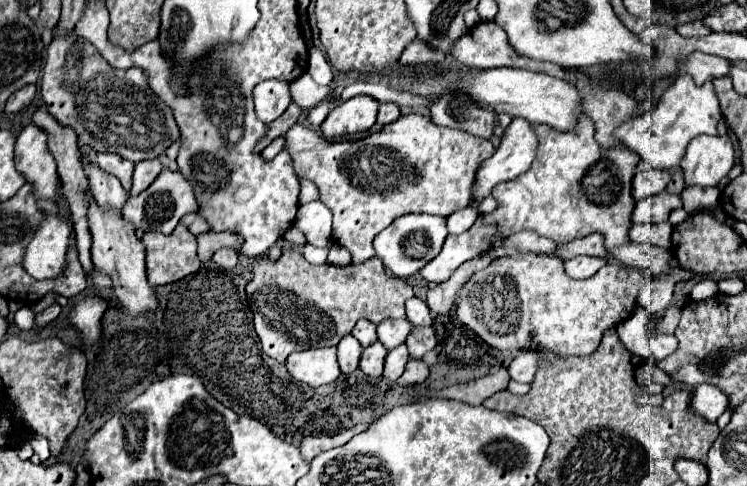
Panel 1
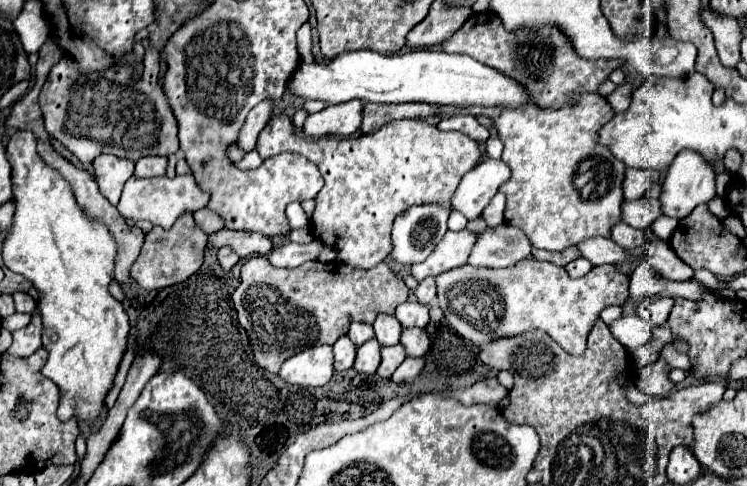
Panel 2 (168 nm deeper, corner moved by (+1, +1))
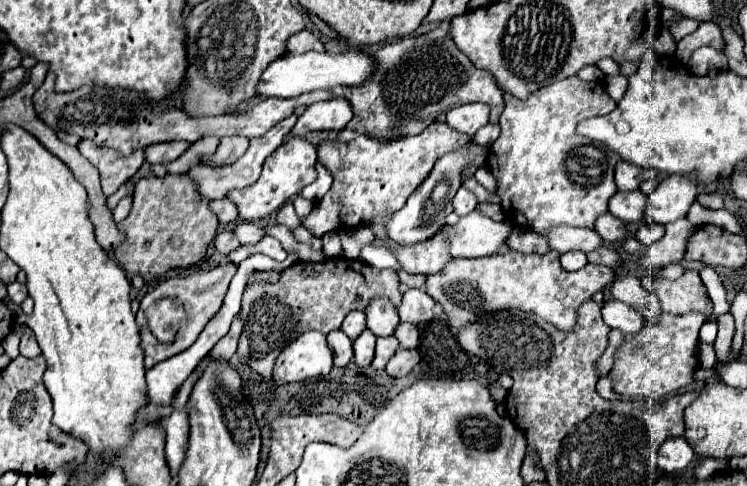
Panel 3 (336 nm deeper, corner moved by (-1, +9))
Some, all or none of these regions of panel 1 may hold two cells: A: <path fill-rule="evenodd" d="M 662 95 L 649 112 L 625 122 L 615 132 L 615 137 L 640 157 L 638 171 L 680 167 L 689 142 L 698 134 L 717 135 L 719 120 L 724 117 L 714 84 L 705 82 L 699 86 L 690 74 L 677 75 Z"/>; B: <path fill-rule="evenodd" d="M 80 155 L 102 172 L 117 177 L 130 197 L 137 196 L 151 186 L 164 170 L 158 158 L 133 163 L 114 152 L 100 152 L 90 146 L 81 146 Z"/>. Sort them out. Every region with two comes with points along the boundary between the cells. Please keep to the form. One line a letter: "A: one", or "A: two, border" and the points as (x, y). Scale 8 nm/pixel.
A: one
B: two, border (136, 163), (133, 168), (129, 190)

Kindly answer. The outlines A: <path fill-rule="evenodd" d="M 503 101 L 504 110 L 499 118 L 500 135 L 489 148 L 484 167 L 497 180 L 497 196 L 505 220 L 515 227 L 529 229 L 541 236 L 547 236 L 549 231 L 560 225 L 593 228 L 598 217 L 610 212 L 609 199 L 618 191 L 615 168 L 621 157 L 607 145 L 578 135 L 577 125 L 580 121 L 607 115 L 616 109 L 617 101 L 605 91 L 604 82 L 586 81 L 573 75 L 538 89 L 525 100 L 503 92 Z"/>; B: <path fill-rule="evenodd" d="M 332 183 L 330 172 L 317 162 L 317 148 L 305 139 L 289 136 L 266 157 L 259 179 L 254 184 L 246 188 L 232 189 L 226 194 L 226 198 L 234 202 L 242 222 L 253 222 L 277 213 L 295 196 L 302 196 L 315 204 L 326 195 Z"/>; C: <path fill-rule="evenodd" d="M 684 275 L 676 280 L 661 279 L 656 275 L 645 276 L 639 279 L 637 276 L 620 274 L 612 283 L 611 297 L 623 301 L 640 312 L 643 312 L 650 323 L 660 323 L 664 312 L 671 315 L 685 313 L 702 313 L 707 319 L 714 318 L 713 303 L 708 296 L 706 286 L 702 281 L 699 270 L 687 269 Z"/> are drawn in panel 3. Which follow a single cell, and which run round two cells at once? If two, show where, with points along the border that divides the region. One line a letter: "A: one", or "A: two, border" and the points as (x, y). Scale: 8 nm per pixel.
A: one
B: two, border (317, 162), (317, 177), (310, 184), (306, 185), (299, 192), (299, 195)
C: two, border (641, 279), (641, 284), (657, 297), (658, 303), (664, 311)

